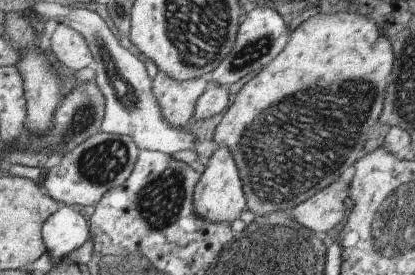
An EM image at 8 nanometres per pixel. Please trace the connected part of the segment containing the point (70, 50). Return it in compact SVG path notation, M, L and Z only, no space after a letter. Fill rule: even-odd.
M63 23L57 25L50 40L53 54L74 72L88 67L94 60L84 36Z

